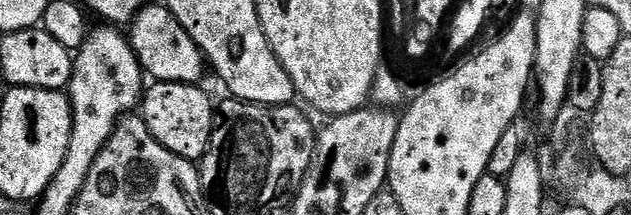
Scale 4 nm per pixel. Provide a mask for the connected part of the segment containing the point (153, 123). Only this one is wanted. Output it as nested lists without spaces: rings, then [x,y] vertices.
[[[154,82],[151,87],[151,90],[149,87],[145,91],[140,102],[140,116],[146,121],[148,132],[152,132],[154,139],[164,148],[168,148],[168,152],[197,163],[206,155],[210,137],[214,131],[215,103],[210,103],[209,96],[201,90],[203,87],[198,84],[189,86],[183,82]]]

